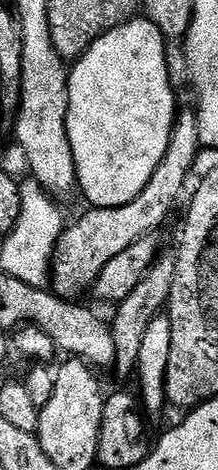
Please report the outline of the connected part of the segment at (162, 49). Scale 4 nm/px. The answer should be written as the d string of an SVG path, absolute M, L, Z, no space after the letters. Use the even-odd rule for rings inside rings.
M135 17L129 23L104 33L81 59L73 64L68 78L68 117L66 132L72 145L74 171L78 175L77 190L82 190L91 208L128 205L152 181L156 165L164 161L172 137L176 106L174 87L170 84L170 67L166 64L168 40L153 21Z

